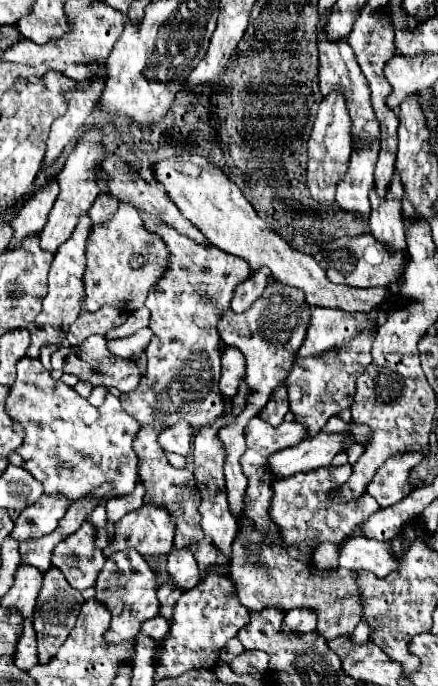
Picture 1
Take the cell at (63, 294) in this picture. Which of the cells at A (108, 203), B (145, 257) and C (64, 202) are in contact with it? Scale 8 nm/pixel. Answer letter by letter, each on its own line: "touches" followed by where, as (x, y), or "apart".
A: touches (90, 219)
B: touches (85, 266)
C: touches (71, 234)

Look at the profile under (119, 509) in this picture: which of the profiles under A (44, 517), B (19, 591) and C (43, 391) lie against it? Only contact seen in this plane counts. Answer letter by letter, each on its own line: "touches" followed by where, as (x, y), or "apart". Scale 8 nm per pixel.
A: apart
B: apart
C: touches (106, 509)

